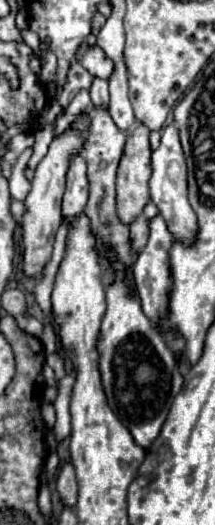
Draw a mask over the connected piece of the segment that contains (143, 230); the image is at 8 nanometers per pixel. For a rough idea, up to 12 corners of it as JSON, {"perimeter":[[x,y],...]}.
{"perimeter":[[150,201],[144,211],[130,223],[130,241],[142,251],[150,221],[160,215]]}

